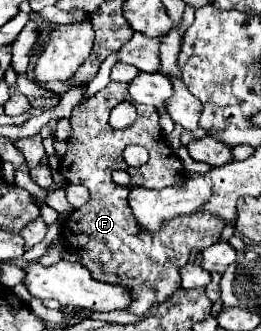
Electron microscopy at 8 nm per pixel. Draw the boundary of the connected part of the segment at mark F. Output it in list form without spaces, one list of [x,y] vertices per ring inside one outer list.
[[[111,81],[95,97],[73,109],[69,119],[73,131],[67,139],[67,153],[59,163],[59,171],[69,183],[87,187],[89,201],[81,209],[69,213],[61,223],[61,239],[65,241],[65,249],[79,255],[79,263],[91,271],[91,277],[103,283],[127,287],[131,293],[131,305],[127,307],[127,313],[141,315],[147,313],[151,305],[163,303],[175,289],[181,287],[180,265],[188,263],[191,251],[201,251],[213,245],[217,241],[213,227],[219,227],[221,237],[225,221],[219,221],[219,217],[211,217],[209,213],[191,213],[191,217],[175,217],[175,221],[167,221],[167,227],[163,227],[159,233],[147,233],[145,229],[139,231],[137,221],[131,217],[131,209],[127,205],[127,187],[121,187],[111,179],[115,165],[119,167],[119,163],[123,163],[123,149],[131,143],[137,143],[151,151],[147,165],[139,169],[127,169],[133,177],[133,183],[139,181],[139,185],[147,183],[145,187],[163,189],[167,185],[181,183],[185,171],[177,157],[165,153],[169,151],[169,145],[163,139],[157,109],[153,105],[135,103],[137,119],[127,129],[113,129],[109,125],[109,111],[115,107],[115,103],[127,99],[131,99],[127,93],[127,83]]]

